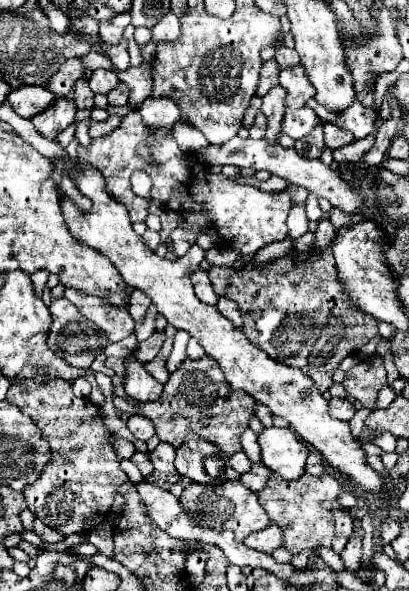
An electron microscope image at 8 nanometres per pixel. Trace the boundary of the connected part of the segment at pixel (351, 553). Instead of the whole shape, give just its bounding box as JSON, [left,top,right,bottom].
[341,519,363,572]

